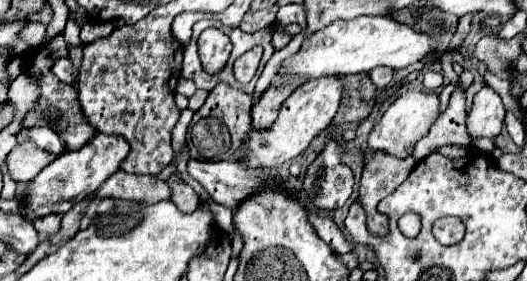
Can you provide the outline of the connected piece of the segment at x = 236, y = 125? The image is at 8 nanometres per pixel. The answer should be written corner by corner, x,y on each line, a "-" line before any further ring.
217,83
203,107
194,113
193,119
219,117
223,123
227,123
235,153
241,147
245,135
251,131
251,105
253,101
245,91
233,89
229,83

